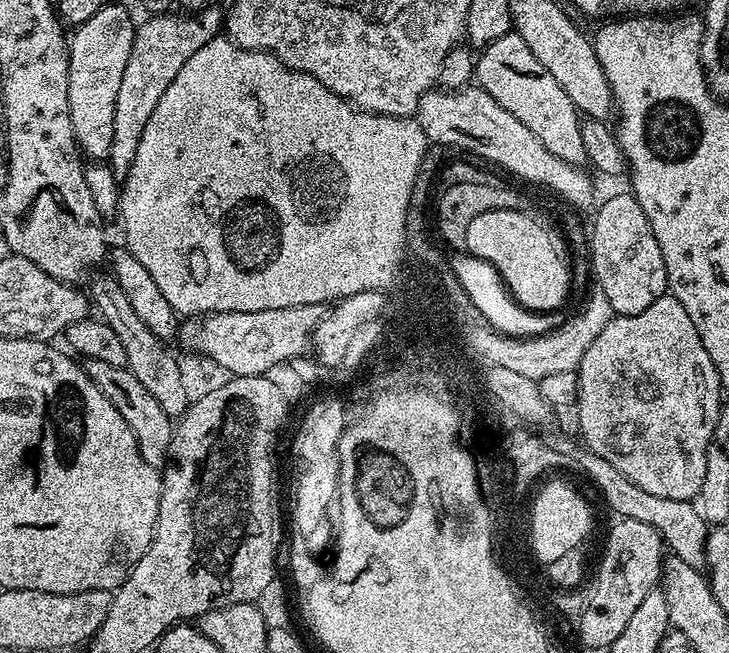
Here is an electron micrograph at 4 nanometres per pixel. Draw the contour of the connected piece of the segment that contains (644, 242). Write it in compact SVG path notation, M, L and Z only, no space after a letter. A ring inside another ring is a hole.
M627 191L612 196L596 212L596 221L590 224L590 272L594 277L595 287L610 301L613 313L618 316L642 314L660 296L668 292L668 275L662 250L658 250L658 238L650 230L642 206L638 206L636 197Z

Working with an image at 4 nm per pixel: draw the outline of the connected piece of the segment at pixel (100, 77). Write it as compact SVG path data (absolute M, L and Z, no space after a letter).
M116 2L102 6L86 22L71 33L68 46L68 101L70 126L74 130L76 147L89 161L107 161L110 146L114 146L114 110L118 102L118 86L126 62L130 62L130 46L134 46L137 25L132 16Z

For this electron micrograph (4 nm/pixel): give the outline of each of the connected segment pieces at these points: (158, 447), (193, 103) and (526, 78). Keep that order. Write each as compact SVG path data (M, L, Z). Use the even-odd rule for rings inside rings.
M84 360L82 367L94 386L98 386L98 390L102 390L106 398L110 398L110 406L114 406L114 410L122 414L126 426L130 426L130 434L134 434L134 442L138 442L142 458L146 458L146 462L157 470L163 469L174 431L173 417L168 416L162 406L158 406L154 394L150 394L150 390L146 390L146 386L142 386L142 382L138 382L138 378L134 378L134 374L126 366L110 366L110 362Z
M217 38L206 42L178 70L178 78L170 82L166 94L154 106L146 130L138 142L138 154L127 176L122 180L119 219L124 219L123 243L146 266L158 290L181 317L192 318L210 312L253 312L278 310L286 306L327 305L347 296L368 292L368 280L384 280L384 272L392 272L392 256L406 256L406 214L418 178L422 158L430 143L416 118L380 116L362 112L334 94L309 72L287 68L271 52L246 50L233 40Z
M516 31L508 32L482 49L476 60L474 80L562 162L579 166L589 163L585 143L582 142L581 113L542 62L534 58L530 46L522 42Z

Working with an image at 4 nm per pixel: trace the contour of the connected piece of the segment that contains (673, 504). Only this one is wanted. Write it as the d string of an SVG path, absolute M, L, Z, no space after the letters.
M577 442L563 443L563 452L569 452L575 456L579 471L589 476L594 483L600 487L600 492L604 495L604 500L617 513L617 517L625 520L637 520L646 522L646 526L654 526L654 530L660 532L661 541L671 555L682 558L692 568L703 569L706 558L706 542L710 525L704 520L699 507L693 501L679 500L678 498L658 498L658 494L649 494L647 490L642 490L642 486L634 486L618 466L610 466L606 458L595 456L593 452L587 450L578 451Z

